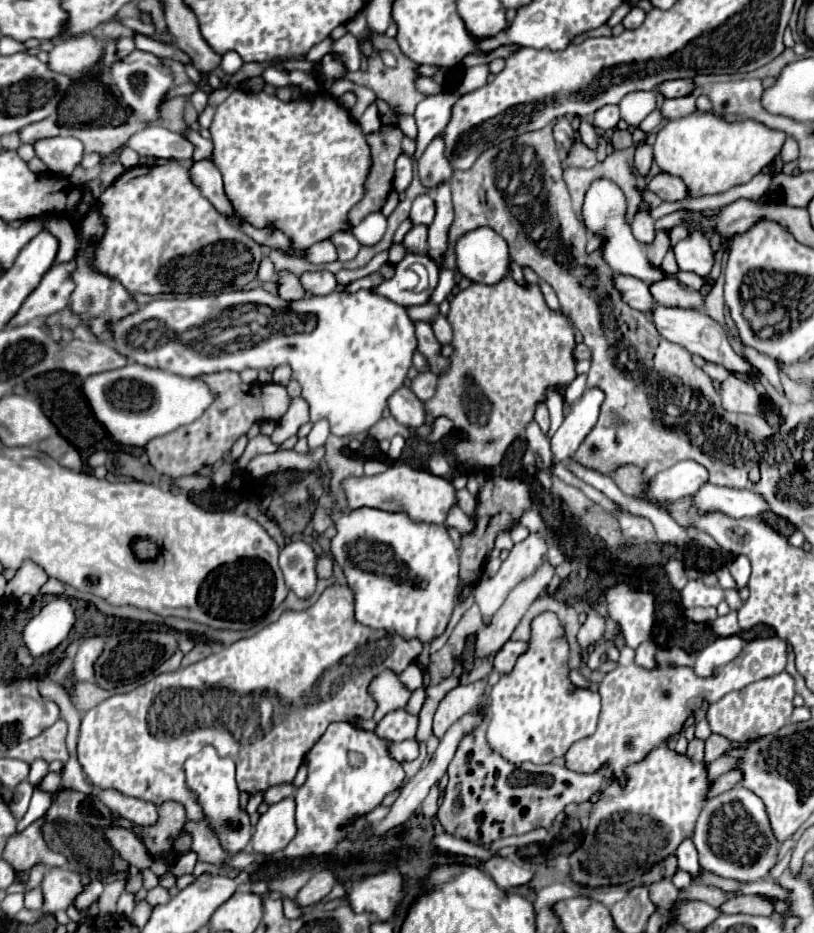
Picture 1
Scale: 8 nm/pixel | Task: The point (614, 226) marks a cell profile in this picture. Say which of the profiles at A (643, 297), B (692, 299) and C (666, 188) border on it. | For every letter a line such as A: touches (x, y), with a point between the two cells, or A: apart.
A: touches (632, 276)
B: touches (655, 280)
C: apart

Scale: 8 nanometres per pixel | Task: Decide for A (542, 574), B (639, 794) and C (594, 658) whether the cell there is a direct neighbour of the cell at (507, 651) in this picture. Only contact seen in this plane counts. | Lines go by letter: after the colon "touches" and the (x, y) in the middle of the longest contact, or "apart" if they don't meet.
A: touches (501, 646)
B: apart
C: apart

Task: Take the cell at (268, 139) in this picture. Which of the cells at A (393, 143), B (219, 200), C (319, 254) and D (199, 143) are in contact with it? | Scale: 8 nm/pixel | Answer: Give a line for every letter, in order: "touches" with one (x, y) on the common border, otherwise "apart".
A: touches (364, 179)
B: touches (224, 189)
C: touches (317, 242)
D: touches (213, 148)

